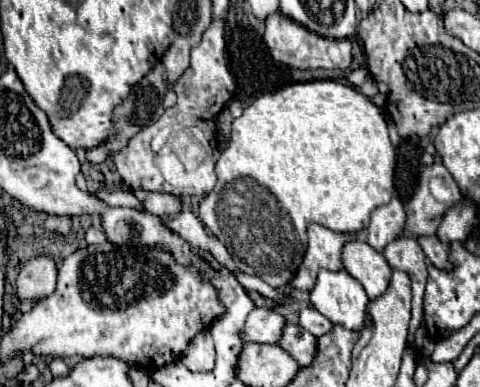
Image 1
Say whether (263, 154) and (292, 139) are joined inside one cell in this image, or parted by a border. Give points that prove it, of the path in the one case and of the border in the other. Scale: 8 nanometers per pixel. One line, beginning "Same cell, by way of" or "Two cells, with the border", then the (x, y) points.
Same cell, by way of (274, 140)

